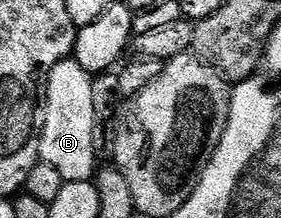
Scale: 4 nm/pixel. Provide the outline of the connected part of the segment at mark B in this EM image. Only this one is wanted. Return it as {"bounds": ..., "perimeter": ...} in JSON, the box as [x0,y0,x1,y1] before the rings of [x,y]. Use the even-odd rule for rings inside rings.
{"bounds":[39,57,97,183],"perimeter":[[[74,57],[63,59],[45,76],[45,102],[39,133],[39,157],[42,162],[53,165],[57,173],[61,173],[64,183],[88,181],[97,171],[97,166],[95,167],[97,141],[93,137],[94,92],[93,77],[85,69],[81,69],[81,65],[77,65]]]}

